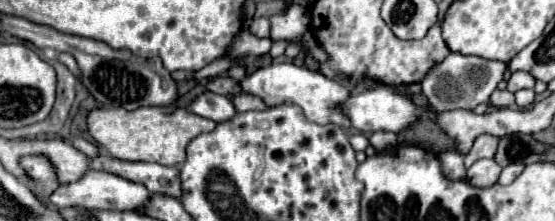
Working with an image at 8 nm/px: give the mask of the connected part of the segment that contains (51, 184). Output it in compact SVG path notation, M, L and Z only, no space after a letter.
M35 155L35 157L23 157L21 159L21 165L27 169L27 173L33 177L33 187L37 191L39 197L47 199L49 193L55 191L55 187L59 185L57 183L57 177L51 169L51 163L41 157L41 155Z

